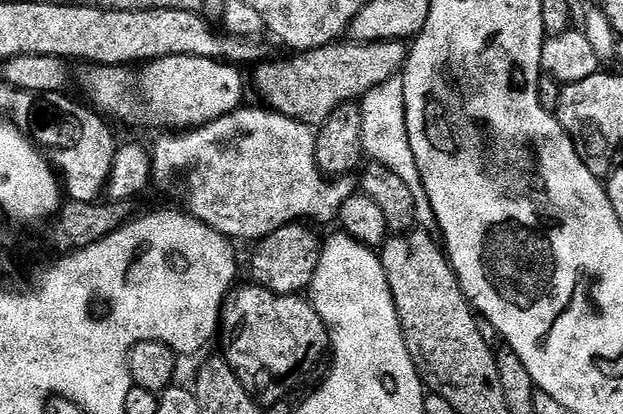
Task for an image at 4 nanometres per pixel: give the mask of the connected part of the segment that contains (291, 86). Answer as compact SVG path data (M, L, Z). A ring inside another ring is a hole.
M400 38L365 40L363 42L329 42L321 48L309 48L292 54L289 60L261 63L256 72L256 84L264 95L263 103L273 112L280 112L295 120L327 121L347 100L364 96L368 90L403 69L410 51Z

